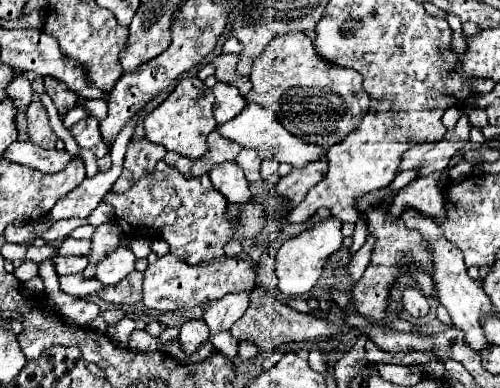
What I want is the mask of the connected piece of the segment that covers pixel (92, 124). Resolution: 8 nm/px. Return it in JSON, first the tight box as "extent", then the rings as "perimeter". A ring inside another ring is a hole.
{"extent":[70,116,108,158],"perimeter":[[[88,116],[88,118],[80,120],[78,124],[72,126],[70,132],[72,132],[72,136],[74,136],[74,140],[76,140],[76,144],[80,148],[92,150],[96,158],[104,158],[106,156],[108,148],[104,146],[104,140],[100,138],[100,130],[98,130],[98,120],[96,118]]]}

